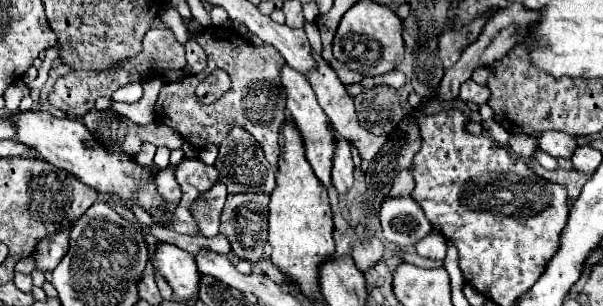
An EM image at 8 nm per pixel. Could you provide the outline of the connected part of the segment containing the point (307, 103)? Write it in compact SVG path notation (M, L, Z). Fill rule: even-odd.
M284 66L282 70L282 82L284 82L284 88L286 88L286 110L290 114L290 120L292 124L296 126L296 130L300 132L302 136L302 144L304 144L304 150L306 150L306 160L310 162L314 174L318 176L318 180L324 184L324 186L330 186L330 170L332 170L332 158L334 158L334 150L336 150L336 138L334 138L334 130L332 130L332 124L330 124L330 118L324 114L324 110L320 108L318 100L316 100L316 94L308 82L308 78L296 70L292 70L290 66Z

